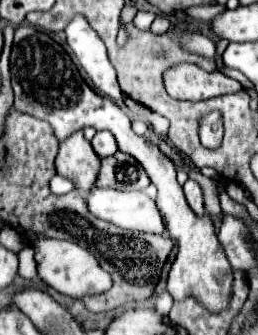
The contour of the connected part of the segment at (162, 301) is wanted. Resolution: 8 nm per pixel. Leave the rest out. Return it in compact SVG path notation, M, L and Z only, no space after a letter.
M163 291L161 295L157 295L155 309L157 309L157 313L159 313L159 315L167 315L167 313L171 311L171 305L173 305L173 301L171 301L171 295L169 295L167 291Z

